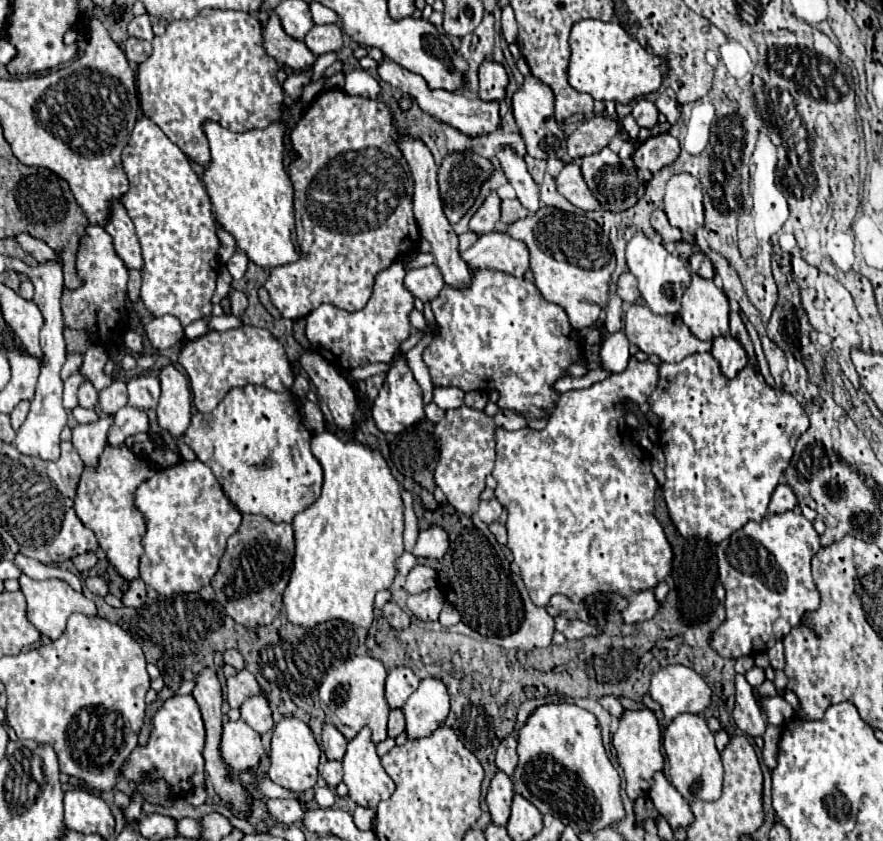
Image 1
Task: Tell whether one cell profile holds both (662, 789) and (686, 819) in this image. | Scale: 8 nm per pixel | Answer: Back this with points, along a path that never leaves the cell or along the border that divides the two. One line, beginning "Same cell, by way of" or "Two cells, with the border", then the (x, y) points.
Same cell, by way of (670, 805)

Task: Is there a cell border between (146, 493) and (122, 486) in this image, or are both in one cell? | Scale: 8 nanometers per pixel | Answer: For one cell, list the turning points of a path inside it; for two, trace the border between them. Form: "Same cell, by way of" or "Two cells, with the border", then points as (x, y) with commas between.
Two cells, with the border (145, 533), (145, 517), (133, 505), (134, 490), (137, 490), (137, 487), (143, 481), (146, 481), (146, 478), (151, 478), (157, 469)

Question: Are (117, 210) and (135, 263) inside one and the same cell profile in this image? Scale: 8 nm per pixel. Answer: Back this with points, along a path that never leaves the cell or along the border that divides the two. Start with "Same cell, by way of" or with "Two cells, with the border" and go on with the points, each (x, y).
Same cell, by way of (125, 241), (130, 259)

